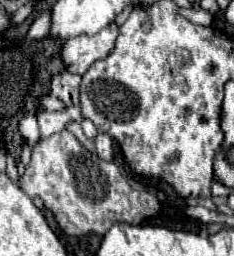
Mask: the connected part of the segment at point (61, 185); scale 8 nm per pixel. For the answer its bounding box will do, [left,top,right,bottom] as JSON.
[19,131,159,237]

